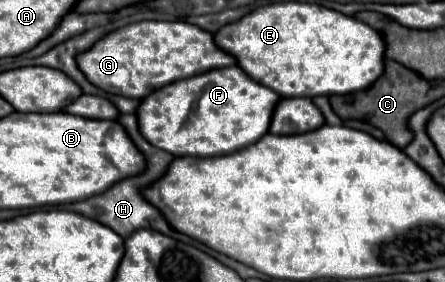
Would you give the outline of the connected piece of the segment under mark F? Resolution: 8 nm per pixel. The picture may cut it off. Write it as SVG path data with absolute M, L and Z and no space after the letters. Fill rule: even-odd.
M228 66L154 90L140 100L136 118L144 138L172 156L220 156L260 140L278 100L274 90L254 82L238 66Z

